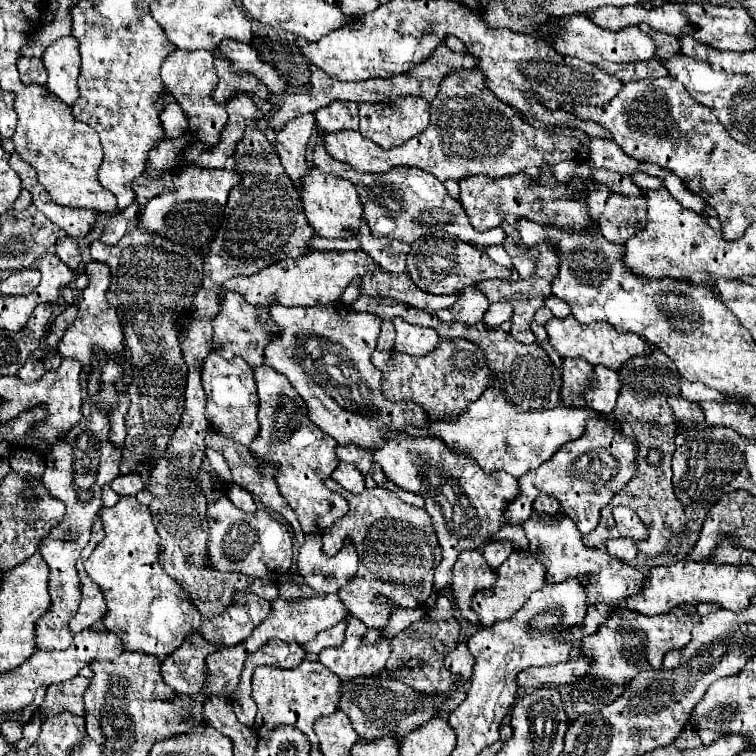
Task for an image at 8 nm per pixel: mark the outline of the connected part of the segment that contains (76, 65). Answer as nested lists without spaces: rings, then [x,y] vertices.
[[[72,36],[58,38],[52,42],[44,52],[44,66],[48,72],[48,90],[58,96],[68,106],[78,100],[78,86],[76,78],[80,72],[80,52],[78,52],[78,40]]]

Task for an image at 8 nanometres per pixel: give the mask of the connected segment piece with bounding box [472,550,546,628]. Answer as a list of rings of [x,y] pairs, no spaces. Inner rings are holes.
[[[516,550],[508,556],[508,560],[498,570],[494,570],[494,574],[496,574],[494,586],[486,588],[486,590],[478,590],[472,600],[472,610],[478,614],[480,626],[484,626],[484,628],[490,628],[498,620],[512,618],[522,608],[522,604],[530,598],[530,594],[544,586],[546,570],[542,568],[542,564],[538,562],[538,558],[532,552]]]

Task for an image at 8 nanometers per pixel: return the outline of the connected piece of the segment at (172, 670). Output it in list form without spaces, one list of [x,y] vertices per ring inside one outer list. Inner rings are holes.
[[[190,634],[186,642],[162,662],[162,678],[178,694],[192,696],[206,684],[206,656],[218,648],[208,644],[200,634]]]

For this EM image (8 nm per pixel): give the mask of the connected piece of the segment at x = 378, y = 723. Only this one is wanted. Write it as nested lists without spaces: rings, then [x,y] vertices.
[[[376,678],[374,684],[342,680],[342,696],[338,700],[338,708],[348,714],[358,736],[366,740],[376,740],[382,736],[398,736],[402,740],[408,734],[408,730],[414,730],[422,726],[426,720],[434,718],[438,714],[440,702],[442,702],[440,698],[418,694],[398,680]]]

